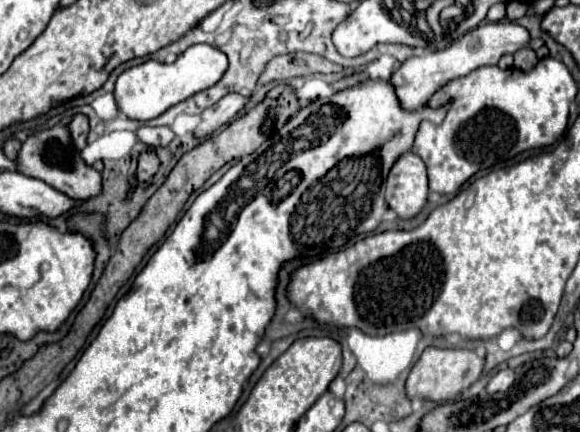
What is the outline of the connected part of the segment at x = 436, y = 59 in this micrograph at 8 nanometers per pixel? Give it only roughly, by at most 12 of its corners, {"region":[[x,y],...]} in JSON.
{"region":[[487,22],[445,50],[407,58],[389,78],[413,112],[449,80],[529,42],[515,22]]}

